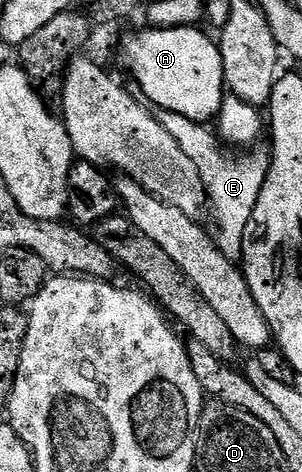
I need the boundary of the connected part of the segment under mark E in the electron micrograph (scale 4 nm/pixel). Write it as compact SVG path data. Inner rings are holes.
M156 110L155 117L166 132L178 142L178 148L186 152L194 168L198 168L198 176L208 191L210 214L216 217L214 241L217 248L231 262L239 263L243 259L242 240L246 232L246 224L250 224L250 216L254 216L254 204L258 204L258 192L262 192L262 184L268 175L269 155L240 154L235 158L223 150L221 139L212 136L209 127L202 122L186 120L186 116L178 116L174 112ZM221 146L221 147L220 147Z

